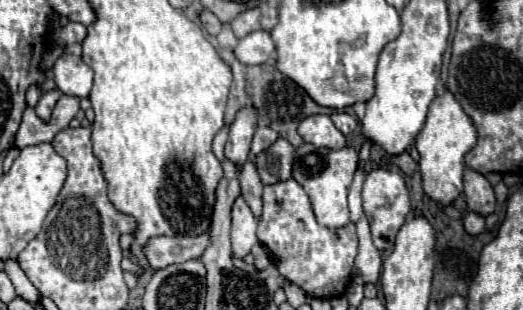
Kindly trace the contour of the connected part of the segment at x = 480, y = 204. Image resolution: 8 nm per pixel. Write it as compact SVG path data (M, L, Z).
M464 171L464 193L466 193L466 205L470 211L488 217L494 213L496 197L492 185L486 181L484 175L476 171Z

